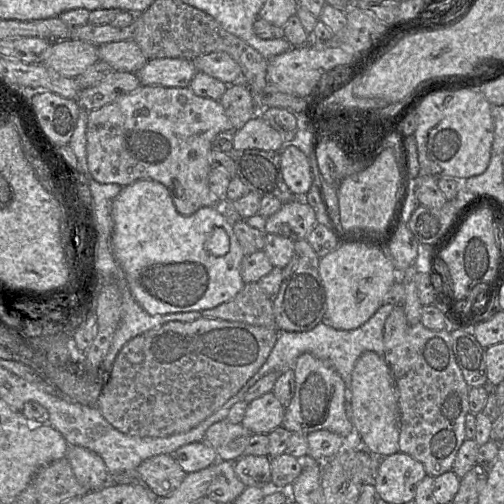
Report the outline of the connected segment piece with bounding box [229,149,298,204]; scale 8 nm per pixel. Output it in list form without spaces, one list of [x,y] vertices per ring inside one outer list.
[[[259,149],[232,150],[229,153],[235,164],[235,176],[251,192],[259,196],[274,196],[282,204],[298,197],[285,183],[280,167],[280,152]]]

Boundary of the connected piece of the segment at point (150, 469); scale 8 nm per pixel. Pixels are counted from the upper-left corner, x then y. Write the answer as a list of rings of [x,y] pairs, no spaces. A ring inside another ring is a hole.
[[[171,454],[147,458],[136,470],[157,499],[171,495],[187,474]]]

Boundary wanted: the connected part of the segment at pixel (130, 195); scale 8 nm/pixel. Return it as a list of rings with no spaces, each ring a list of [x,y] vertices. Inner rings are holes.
[[[140,179],[125,187],[112,204],[112,251],[124,271],[137,303],[150,315],[214,308],[233,299],[245,283],[241,276],[244,253],[231,224],[217,206],[202,207],[190,216],[179,214],[169,190],[153,179]]]

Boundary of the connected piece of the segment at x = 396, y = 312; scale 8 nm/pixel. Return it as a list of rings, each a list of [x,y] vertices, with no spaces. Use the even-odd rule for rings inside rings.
[[[394,306],[384,324],[383,343],[383,357],[398,393],[399,452],[422,463],[426,475],[437,477],[451,471],[458,450],[466,439],[470,387],[456,362],[450,332],[429,330],[421,321],[410,325],[403,306]]]

